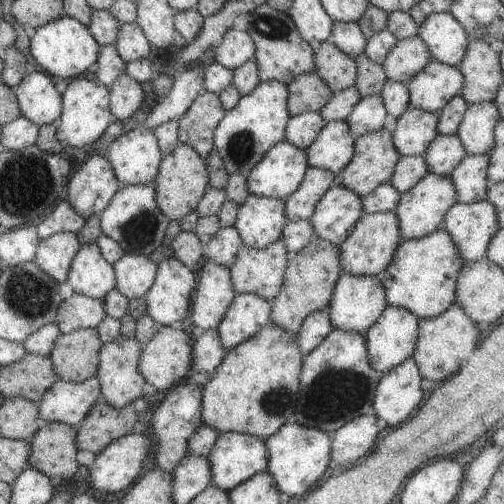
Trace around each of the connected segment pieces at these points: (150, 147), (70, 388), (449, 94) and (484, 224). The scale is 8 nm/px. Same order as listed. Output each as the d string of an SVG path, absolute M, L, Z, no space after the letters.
M139 127L113 137L104 157L109 161L115 178L124 185L151 183L162 157L155 135Z
M95 375L81 382L57 379L36 402L39 418L46 423L63 423L76 427L99 396Z
M431 59L405 84L409 105L437 113L461 90L463 76L457 68Z
M485 200L471 204L456 202L449 207L439 227L451 236L463 262L475 261L484 256L487 243L498 230L497 214Z

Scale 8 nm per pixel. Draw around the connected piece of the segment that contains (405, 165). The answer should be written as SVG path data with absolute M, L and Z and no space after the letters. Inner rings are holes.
M405 155L398 158L388 182L397 192L403 193L413 188L427 173L427 166L422 155Z

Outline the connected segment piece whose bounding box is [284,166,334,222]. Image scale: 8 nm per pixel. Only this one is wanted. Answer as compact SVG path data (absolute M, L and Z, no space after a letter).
M308 166L299 186L284 199L287 221L308 219L317 201L329 190L334 174L323 168Z

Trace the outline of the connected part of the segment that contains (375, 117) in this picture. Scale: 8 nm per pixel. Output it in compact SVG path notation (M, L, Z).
M378 94L365 96L353 106L351 112L344 118L351 136L355 139L383 126L386 110Z

